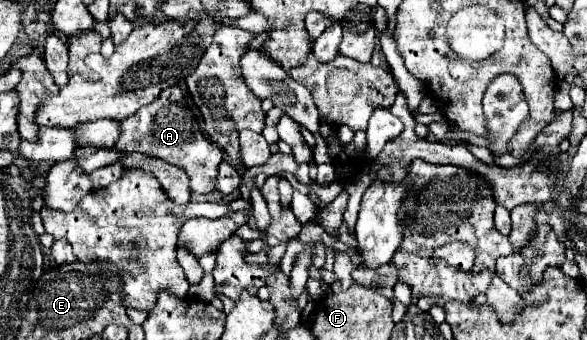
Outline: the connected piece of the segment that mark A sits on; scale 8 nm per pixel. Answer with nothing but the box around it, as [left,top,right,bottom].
[115,85,223,193]

